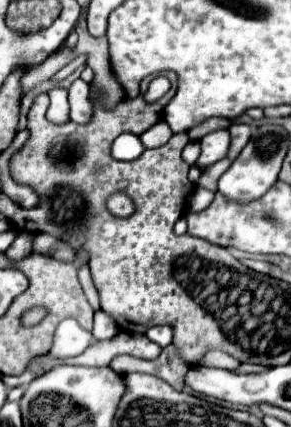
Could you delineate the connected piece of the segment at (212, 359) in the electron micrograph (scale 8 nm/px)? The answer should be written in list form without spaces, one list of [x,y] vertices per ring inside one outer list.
[[[217,350],[208,351],[200,360],[202,360],[202,365],[230,371],[235,370],[241,364],[235,358]]]

